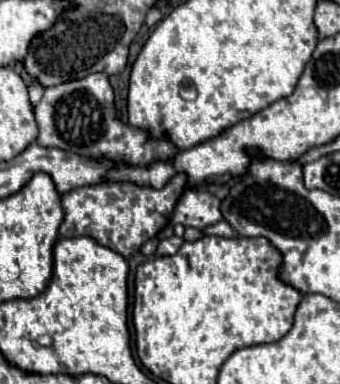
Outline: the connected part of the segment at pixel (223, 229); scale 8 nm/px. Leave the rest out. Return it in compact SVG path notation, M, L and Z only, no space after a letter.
M222 220L215 225L204 228L202 232L204 235L216 235L227 238L236 236L236 233L232 229L232 227L225 220Z

